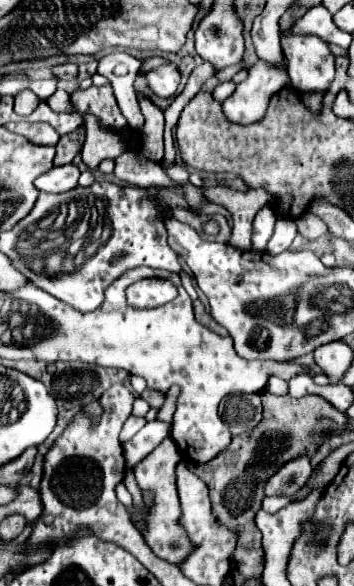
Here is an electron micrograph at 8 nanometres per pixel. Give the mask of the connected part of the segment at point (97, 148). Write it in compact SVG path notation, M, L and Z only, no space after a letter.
M87 120L87 136L81 148L81 160L89 170L97 170L101 160L115 160L123 154L123 136L115 136L115 132L103 132L95 120Z

